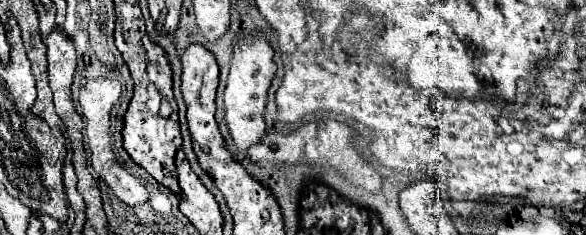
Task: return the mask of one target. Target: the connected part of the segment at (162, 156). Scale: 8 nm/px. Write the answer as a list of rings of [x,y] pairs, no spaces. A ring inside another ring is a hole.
[[[122,52],[122,58],[126,60],[134,80],[134,96],[124,114],[124,128],[122,128],[124,150],[130,154],[130,158],[136,164],[140,164],[148,174],[152,174],[162,186],[178,194],[180,188],[178,188],[178,174],[174,168],[174,156],[182,146],[182,136],[178,124],[178,108],[172,96],[170,66],[164,58],[164,52]],[[164,100],[174,108],[168,118],[162,118],[158,114],[160,104]]]

